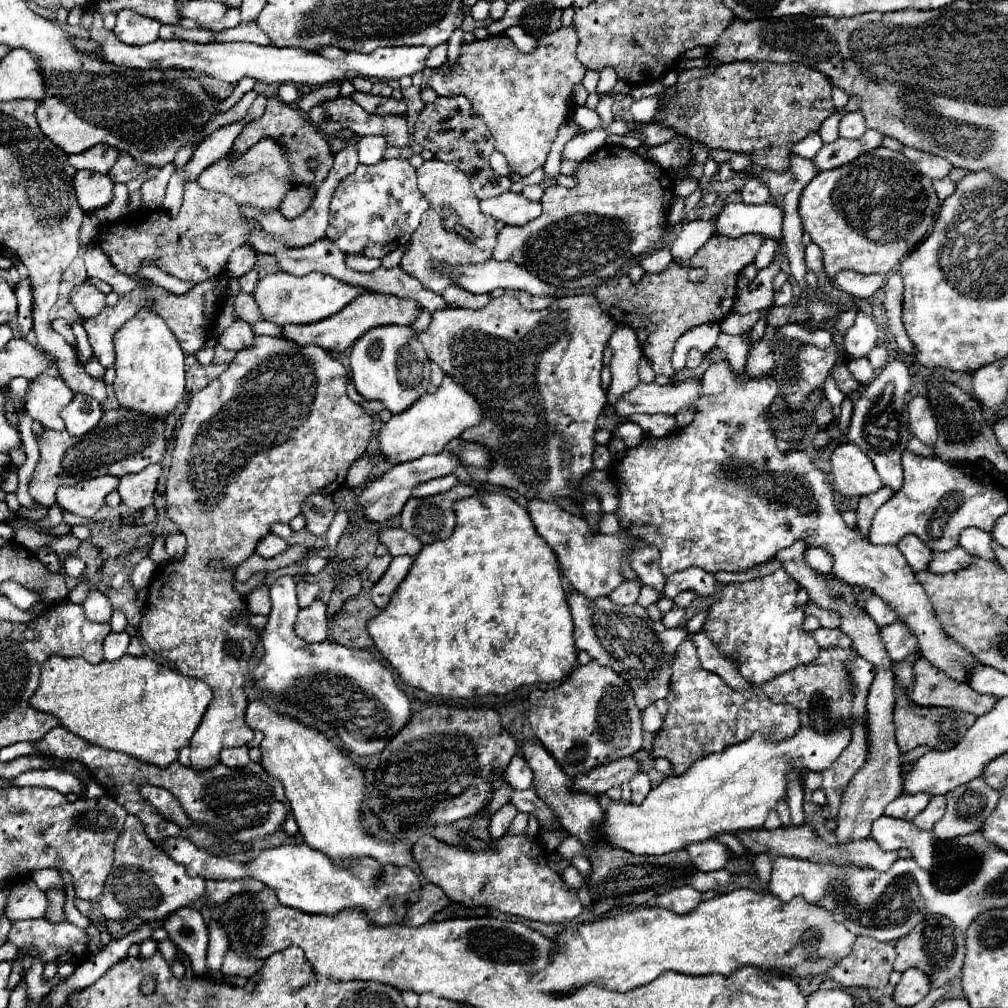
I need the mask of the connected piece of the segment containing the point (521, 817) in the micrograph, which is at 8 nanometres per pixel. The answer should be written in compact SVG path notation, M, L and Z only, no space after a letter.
M517 812L514 822L510 824L508 832L506 834L522 834L528 825L528 814L524 812Z

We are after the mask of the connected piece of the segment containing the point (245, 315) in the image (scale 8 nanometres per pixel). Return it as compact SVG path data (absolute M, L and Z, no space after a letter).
M240 292L236 298L236 312L240 320L262 320L262 314L258 310L258 304L254 302L252 294Z

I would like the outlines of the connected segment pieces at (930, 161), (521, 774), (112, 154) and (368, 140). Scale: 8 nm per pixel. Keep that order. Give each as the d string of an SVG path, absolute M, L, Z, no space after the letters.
M904 148L902 154L914 162L920 170L920 174L932 178L932 180L938 180L938 178L946 178L952 170L950 162L946 162L944 158L940 156L932 156L932 154L926 154L926 152L920 152L920 150L914 150L914 148Z
M520 754L514 756L514 766L506 766L504 780L516 790L526 790L532 786L532 770Z
M96 144L94 148L88 148L80 154L70 154L68 158L76 170L92 170L92 172L108 174L108 170L118 160L118 150L106 144Z
M364 136L358 142L360 164L378 164L384 158L386 140L382 136Z

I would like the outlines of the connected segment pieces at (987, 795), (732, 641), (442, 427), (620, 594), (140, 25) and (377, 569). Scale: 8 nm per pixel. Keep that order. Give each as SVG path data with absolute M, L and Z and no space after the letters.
M976 778L966 786L946 794L948 808L944 818L934 826L938 840L952 840L964 834L972 834L992 814L998 804L1000 792L986 786L984 778Z
M776 570L754 582L736 582L718 590L718 598L708 606L702 632L716 648L738 664L738 672L752 684L766 684L772 678L800 666L810 664L818 656L818 642L804 630L806 604L810 596L784 570Z
M444 376L436 392L422 396L414 406L410 406L402 414L392 416L382 426L378 434L378 450L392 464L410 462L424 454L440 454L452 438L460 436L466 428L476 426L480 420L482 410L478 400L468 394L460 384L456 384L450 376Z
M624 580L616 590L612 590L610 594L610 600L614 604L634 604L638 600L638 594L640 594L640 588L642 588L642 582L640 580Z
M122 10L122 14L118 14L116 18L114 34L124 44L142 46L158 40L158 30L160 30L158 20L142 18L140 14L134 14L134 10Z
M386 554L386 556L376 556L376 558L372 558L370 560L370 564L368 564L368 578L370 578L370 582L378 582L382 576L384 576L384 572L388 570L388 566L390 566L390 562L392 562L392 556L390 554Z

